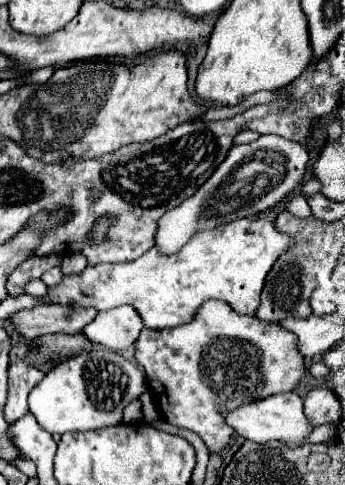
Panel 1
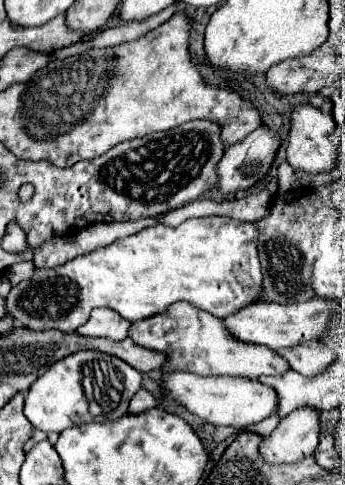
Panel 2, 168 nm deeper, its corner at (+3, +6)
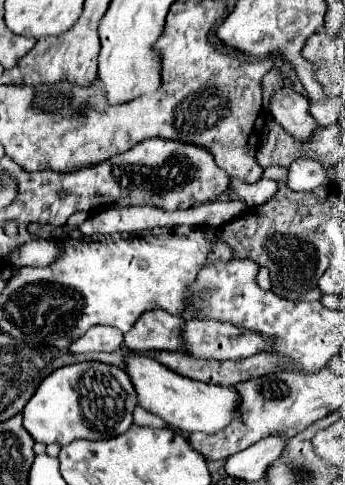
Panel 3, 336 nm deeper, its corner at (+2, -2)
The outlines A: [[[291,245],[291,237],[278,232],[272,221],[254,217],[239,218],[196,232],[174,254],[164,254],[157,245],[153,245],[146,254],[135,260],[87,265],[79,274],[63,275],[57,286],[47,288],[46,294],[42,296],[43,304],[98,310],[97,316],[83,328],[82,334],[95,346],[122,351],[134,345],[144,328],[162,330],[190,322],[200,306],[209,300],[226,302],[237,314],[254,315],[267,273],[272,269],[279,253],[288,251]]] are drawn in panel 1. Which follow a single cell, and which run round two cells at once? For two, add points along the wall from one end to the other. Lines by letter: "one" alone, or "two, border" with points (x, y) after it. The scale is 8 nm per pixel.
A: two, border (98, 311), (110, 309), (117, 305), (130, 305), (136, 311), (144, 327)

